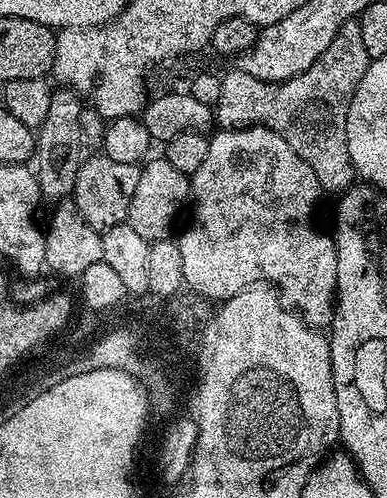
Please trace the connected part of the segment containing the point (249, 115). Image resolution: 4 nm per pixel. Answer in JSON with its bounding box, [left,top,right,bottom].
[215,19,370,195]

